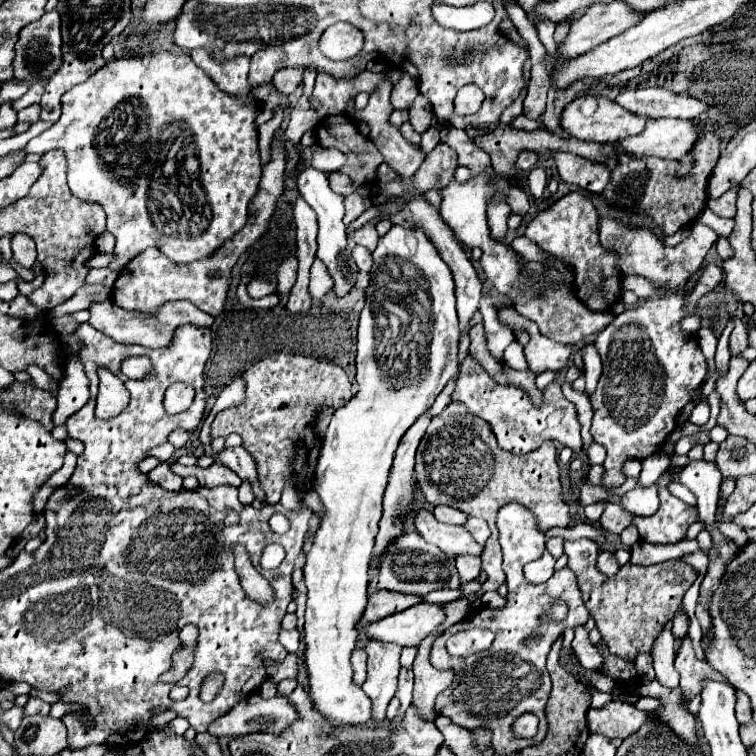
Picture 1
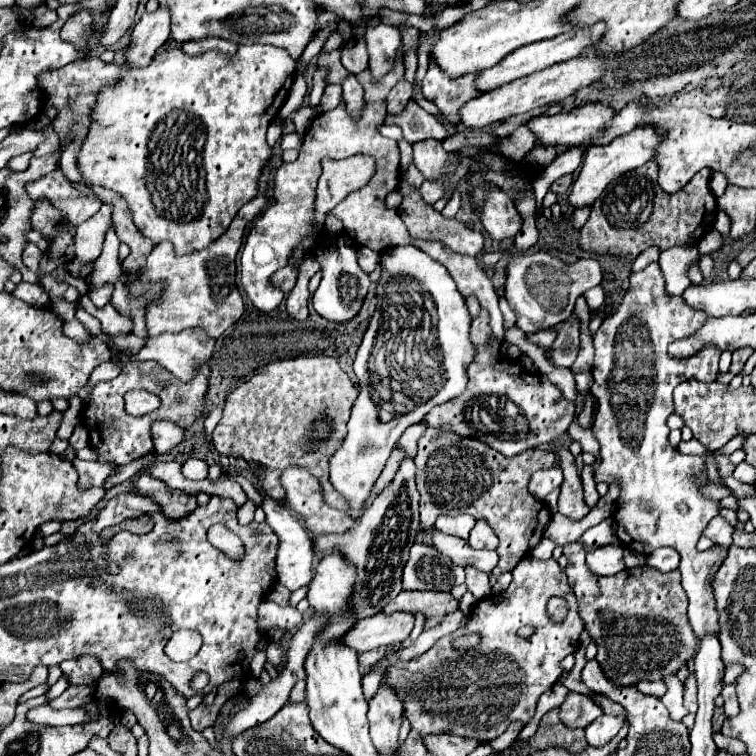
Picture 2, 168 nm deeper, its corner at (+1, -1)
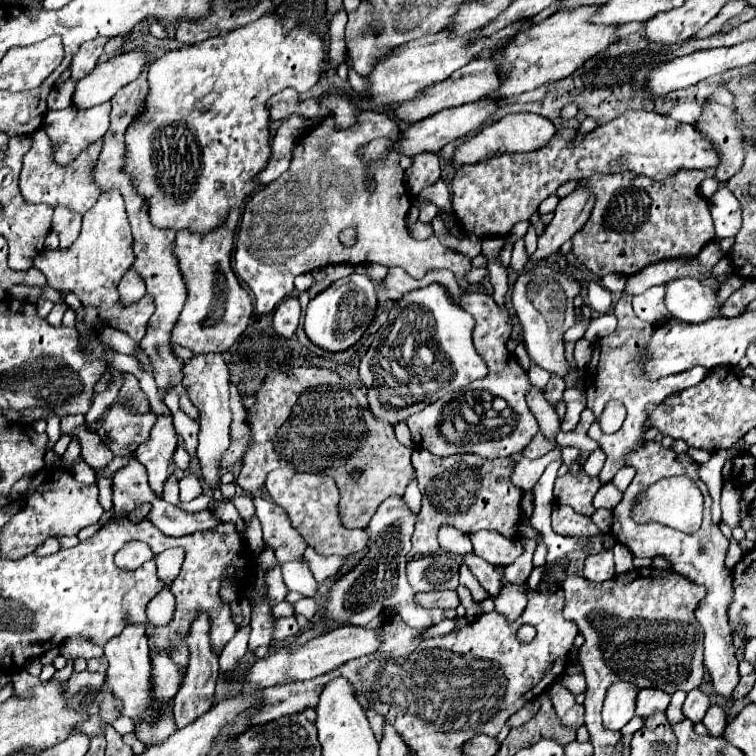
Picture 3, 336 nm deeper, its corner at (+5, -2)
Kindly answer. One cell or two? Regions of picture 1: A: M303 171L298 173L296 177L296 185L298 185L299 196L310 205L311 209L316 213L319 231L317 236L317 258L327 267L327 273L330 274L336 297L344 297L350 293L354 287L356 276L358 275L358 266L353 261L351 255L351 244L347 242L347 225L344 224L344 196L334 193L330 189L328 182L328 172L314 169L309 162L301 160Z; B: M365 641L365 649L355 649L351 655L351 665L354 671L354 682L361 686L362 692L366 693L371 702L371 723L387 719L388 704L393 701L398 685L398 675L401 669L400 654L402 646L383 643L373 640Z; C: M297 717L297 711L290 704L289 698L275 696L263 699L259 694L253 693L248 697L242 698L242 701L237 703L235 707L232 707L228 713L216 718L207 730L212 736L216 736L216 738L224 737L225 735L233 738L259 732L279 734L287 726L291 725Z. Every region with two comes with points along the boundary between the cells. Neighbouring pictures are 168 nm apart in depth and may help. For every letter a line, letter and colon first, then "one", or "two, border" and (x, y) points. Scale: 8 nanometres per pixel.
A: one
B: two, border (364, 649), (367, 655), (366, 676), (361, 685)
C: one

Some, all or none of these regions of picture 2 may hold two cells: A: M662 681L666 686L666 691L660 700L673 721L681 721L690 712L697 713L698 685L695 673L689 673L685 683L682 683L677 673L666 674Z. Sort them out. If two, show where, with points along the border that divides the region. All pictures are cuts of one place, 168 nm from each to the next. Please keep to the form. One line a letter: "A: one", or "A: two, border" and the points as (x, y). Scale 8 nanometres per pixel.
A: two, border (684, 683), (683, 704), (688, 712)

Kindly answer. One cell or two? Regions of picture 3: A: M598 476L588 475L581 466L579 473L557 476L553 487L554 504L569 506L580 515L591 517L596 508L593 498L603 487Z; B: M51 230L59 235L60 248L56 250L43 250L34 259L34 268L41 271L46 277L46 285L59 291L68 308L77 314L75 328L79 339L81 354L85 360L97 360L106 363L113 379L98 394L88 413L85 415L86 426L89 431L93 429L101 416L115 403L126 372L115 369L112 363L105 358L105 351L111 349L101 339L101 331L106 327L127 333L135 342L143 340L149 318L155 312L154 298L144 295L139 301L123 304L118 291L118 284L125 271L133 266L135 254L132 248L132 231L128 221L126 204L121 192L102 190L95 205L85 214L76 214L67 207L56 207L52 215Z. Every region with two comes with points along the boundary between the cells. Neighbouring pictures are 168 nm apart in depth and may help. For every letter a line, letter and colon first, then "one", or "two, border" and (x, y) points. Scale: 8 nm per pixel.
A: one
B: two, border (82, 214), (78, 234), (71, 244), (65, 248), (60, 248)

